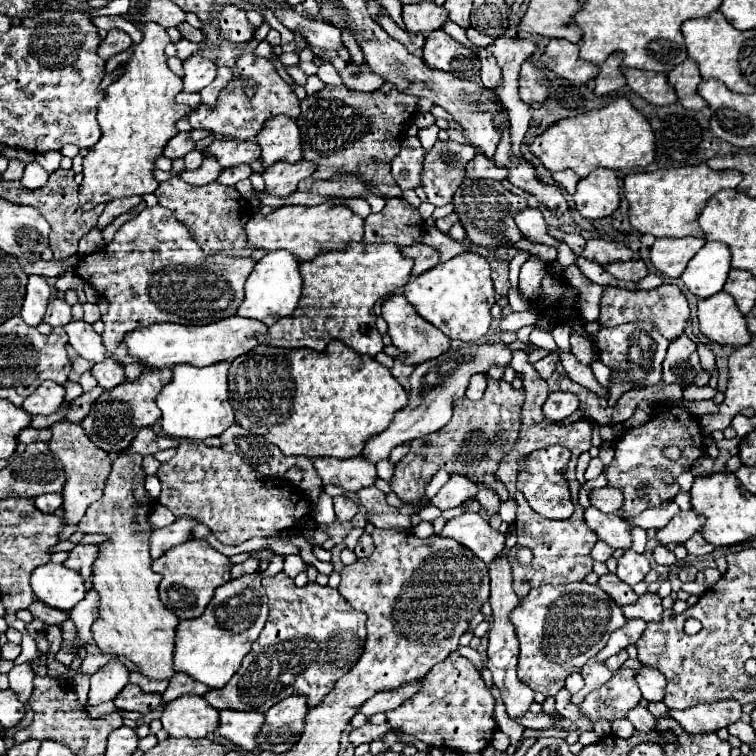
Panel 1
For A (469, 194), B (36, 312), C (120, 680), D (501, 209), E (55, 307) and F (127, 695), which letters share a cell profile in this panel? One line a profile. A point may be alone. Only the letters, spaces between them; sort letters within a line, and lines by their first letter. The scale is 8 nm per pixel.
A D
B
C
E
F

